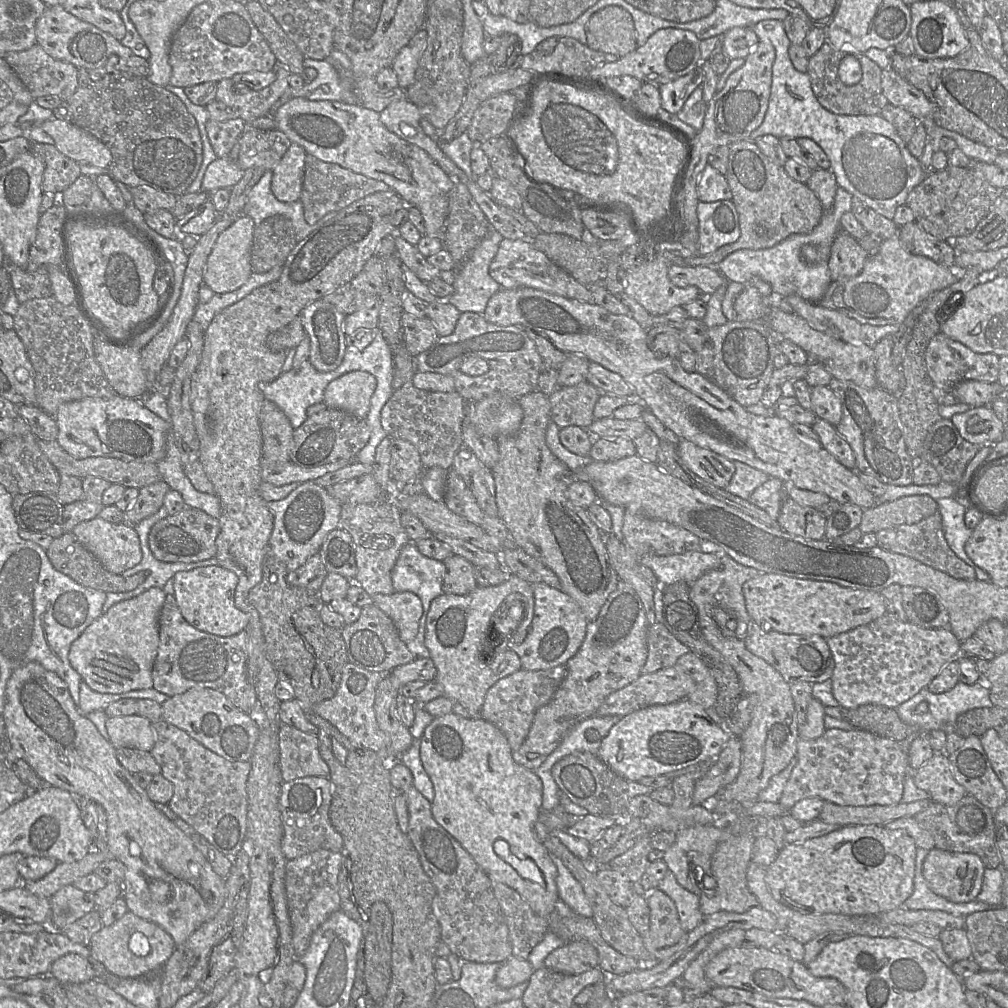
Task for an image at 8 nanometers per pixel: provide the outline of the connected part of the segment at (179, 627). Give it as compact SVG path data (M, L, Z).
M166 595L159 617L159 647L152 668L153 689L175 696L192 688L212 688L223 693L230 702L246 713L257 703L257 695L249 682L247 662L250 637L244 630L229 637L200 631L182 616L173 595Z

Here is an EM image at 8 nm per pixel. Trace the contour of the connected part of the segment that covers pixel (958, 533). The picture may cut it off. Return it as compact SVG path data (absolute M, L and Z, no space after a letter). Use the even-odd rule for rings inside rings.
M957 497L940 498L936 502L941 514L944 536L951 550L973 568L978 580L990 581L989 575L973 563L964 549L966 541L972 534L972 530L964 523L964 515L969 508L967 504Z

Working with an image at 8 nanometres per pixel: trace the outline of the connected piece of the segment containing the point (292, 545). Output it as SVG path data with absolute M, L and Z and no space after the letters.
M314 481L299 484L282 500L265 503L274 517L270 551L284 563L288 571L299 568L308 558L320 552L329 532L340 527L342 505L328 494L326 488Z

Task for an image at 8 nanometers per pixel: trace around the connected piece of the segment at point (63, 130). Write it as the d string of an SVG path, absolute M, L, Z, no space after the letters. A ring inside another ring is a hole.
M64 120L44 121L41 129L54 140L54 146L77 163L108 168L112 154L98 138L88 131Z

